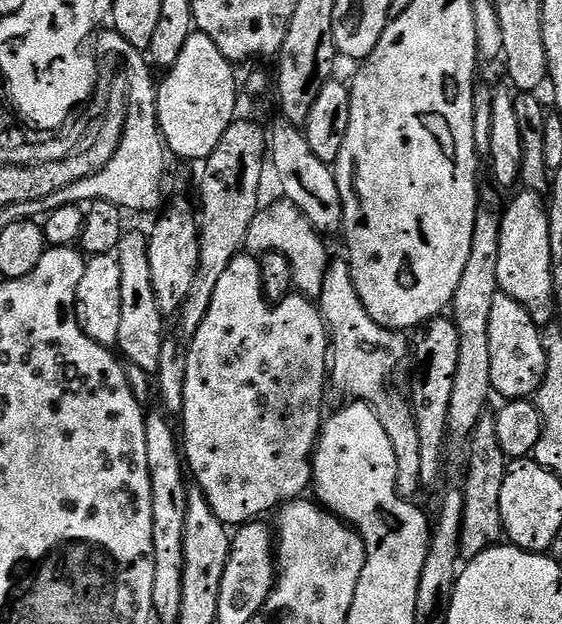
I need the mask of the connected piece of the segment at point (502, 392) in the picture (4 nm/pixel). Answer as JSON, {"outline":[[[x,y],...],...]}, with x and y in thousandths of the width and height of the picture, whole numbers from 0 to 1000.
{"outline":[[[891,466],[875,479],[875,505],[868,510],[868,550],[875,563],[874,625],[900,643],[943,639],[970,607],[972,572],[961,522],[932,498],[918,479]]]}

